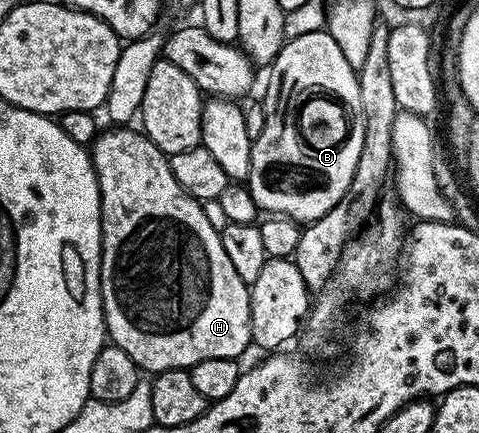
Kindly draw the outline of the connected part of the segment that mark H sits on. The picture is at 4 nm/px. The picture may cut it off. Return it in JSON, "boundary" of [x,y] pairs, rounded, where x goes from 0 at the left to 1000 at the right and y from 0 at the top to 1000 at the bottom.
{"boundary":[[[228,296],[215,298],[192,330],[196,395],[205,409],[209,434],[209,471],[213,473],[213,732],[221,737],[221,767],[228,788],[240,799],[259,804],[267,822],[286,841],[290,857],[328,859],[332,855],[384,855],[418,841],[418,831],[436,827],[503,829],[514,797],[524,797],[522,776],[522,665],[516,651],[501,647],[493,619],[484,619],[484,600],[476,600],[476,582],[468,582],[463,543],[457,531],[434,517],[434,499],[426,499],[422,469],[403,457],[359,406],[355,367],[338,344],[294,298]]]}

